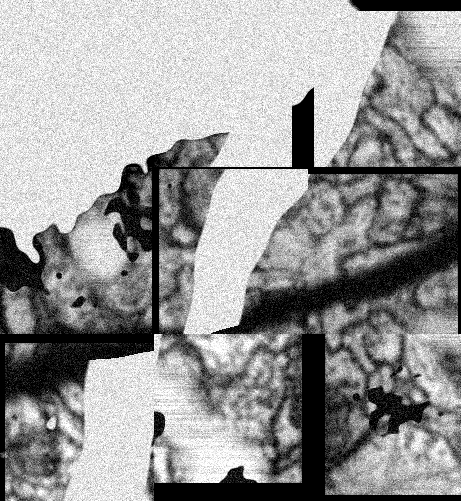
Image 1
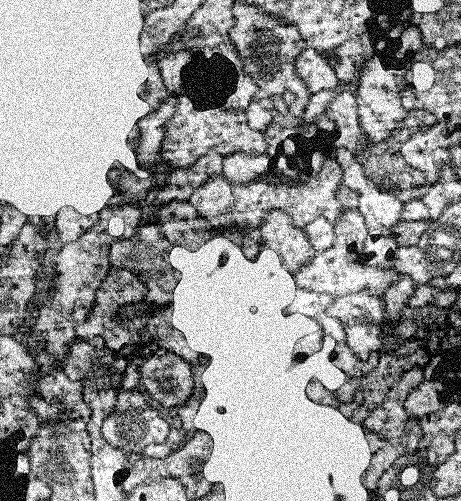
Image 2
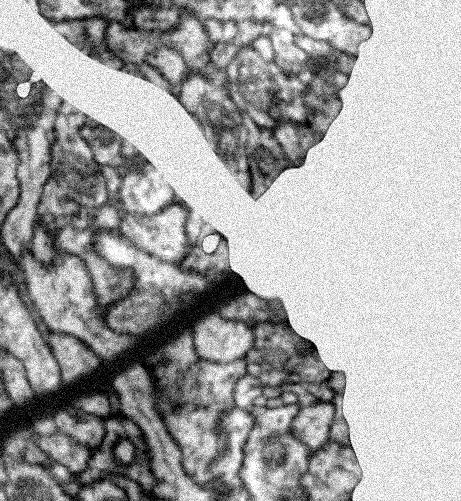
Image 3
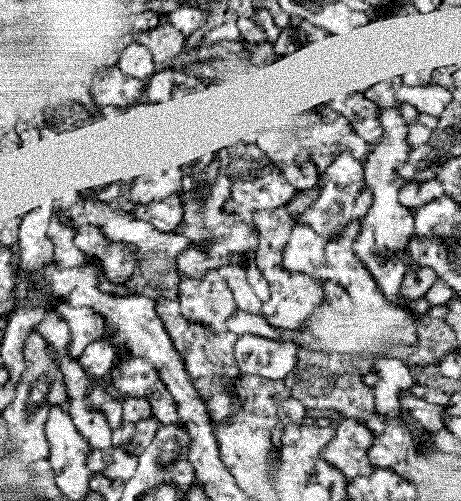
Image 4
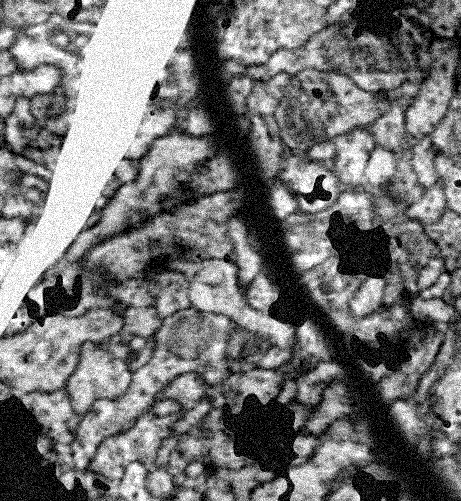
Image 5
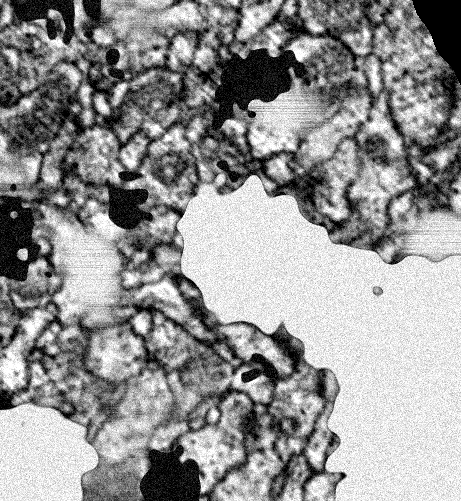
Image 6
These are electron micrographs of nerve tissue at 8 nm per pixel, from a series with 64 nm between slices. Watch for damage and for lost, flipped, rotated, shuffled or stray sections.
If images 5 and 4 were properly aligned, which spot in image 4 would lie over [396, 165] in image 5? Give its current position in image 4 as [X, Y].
[140, 54]

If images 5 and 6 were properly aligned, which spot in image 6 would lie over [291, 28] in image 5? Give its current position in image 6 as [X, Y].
[389, 44]

